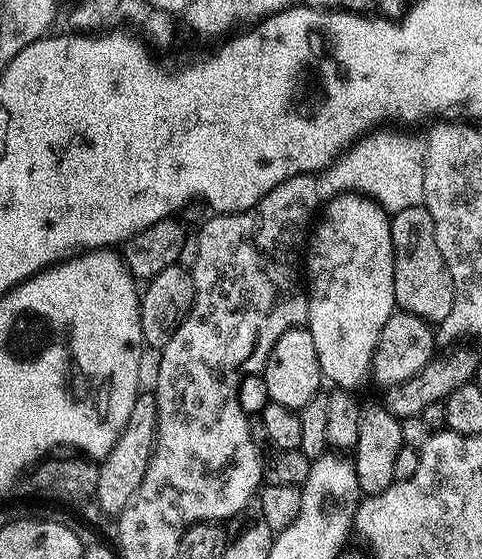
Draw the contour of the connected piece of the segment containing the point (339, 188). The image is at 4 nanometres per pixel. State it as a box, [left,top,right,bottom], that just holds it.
[316,134,424,214]

